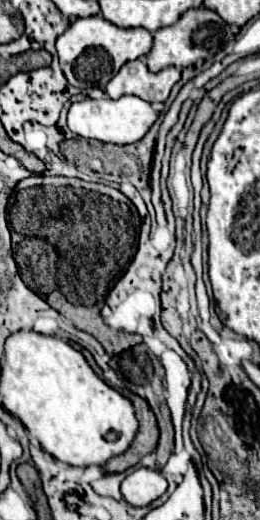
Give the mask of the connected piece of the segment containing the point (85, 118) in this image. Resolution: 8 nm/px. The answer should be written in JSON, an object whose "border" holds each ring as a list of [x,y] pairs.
{"border":[[[123,95],[117,101],[105,97],[105,99],[85,99],[85,101],[73,103],[69,109],[67,127],[79,137],[97,139],[97,125],[99,125],[99,141],[129,145],[143,139],[149,127],[155,123],[155,119],[157,119],[157,113],[151,109],[147,101],[141,101],[134,95]]]}

